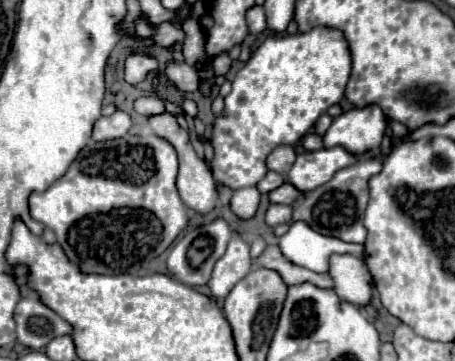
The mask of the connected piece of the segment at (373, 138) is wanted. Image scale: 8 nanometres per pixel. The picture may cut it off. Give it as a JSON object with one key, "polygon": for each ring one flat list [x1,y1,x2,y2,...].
{"polygon":[[378,106,352,108,334,118,324,134,324,148,340,146,352,156,374,154,384,138,386,118]]}

